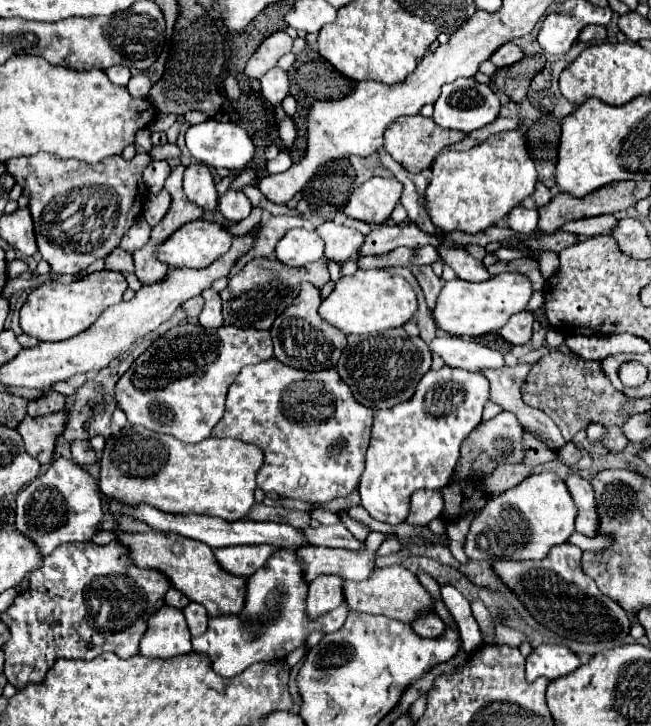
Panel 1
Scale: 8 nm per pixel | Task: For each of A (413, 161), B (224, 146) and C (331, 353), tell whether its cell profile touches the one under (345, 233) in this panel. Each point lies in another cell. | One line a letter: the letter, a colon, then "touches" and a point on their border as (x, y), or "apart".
A: apart
B: apart
C: apart

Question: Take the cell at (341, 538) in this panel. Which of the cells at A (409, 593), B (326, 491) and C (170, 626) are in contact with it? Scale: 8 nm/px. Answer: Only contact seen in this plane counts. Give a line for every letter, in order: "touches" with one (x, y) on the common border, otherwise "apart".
A: apart
B: apart
C: apart

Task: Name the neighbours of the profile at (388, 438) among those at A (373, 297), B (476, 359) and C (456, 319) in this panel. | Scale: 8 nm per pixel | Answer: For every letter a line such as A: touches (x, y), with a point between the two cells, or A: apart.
A: apart
B: touches (462, 368)
C: apart

